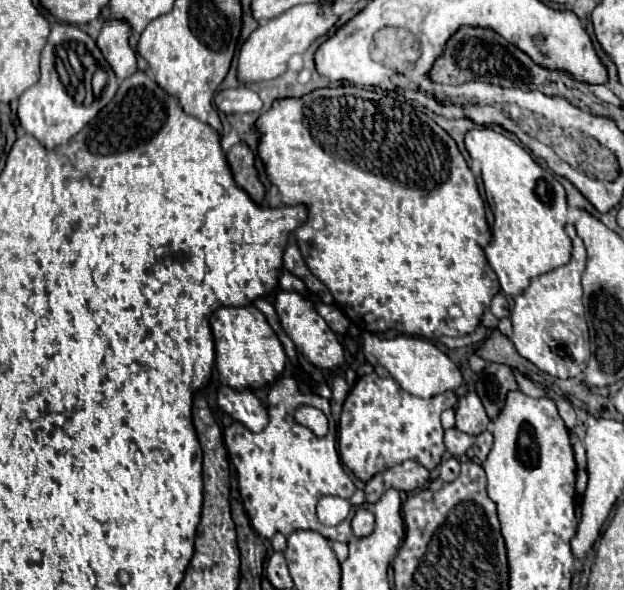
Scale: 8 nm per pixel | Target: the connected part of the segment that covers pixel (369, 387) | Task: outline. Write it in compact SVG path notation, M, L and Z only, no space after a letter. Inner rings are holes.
M376 373L361 376L343 404L338 425L338 452L341 462L361 481L369 481L375 473L381 473L405 459L413 459L425 469L433 471L447 451L439 417L445 409L453 409L455 405L457 397L453 391L421 399L403 391L391 377L381 379ZM385 429L389 429L387 435L391 439L385 435Z

